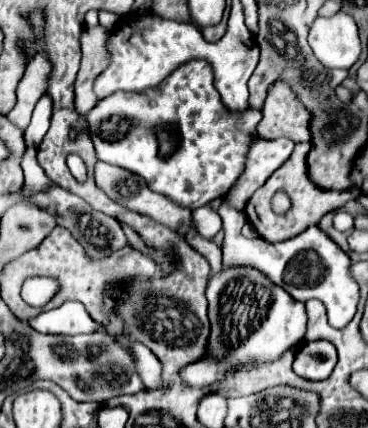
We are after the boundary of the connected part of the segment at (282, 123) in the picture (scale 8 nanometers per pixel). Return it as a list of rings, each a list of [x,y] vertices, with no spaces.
[[[275,82],[261,110],[263,118],[257,124],[261,138],[291,138],[293,142],[309,142],[309,112],[297,104],[295,94],[283,82]]]

